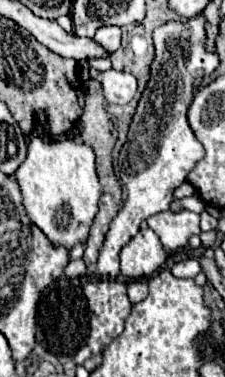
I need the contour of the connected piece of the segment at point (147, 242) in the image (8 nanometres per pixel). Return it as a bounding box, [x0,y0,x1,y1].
[120,226,168,278]

